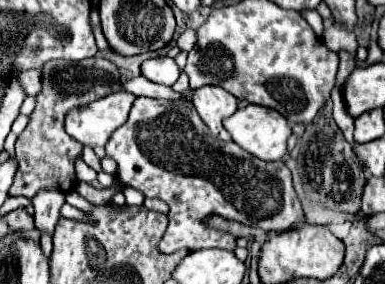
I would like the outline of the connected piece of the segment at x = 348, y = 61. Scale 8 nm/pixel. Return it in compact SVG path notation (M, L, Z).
M340 50L338 52L338 56L340 56L340 70L338 70L338 82L336 82L335 86L341 88L342 84L346 82L346 78L350 76L350 72L356 68L356 60L354 60L354 56L350 54L350 52L346 52L346 50Z

